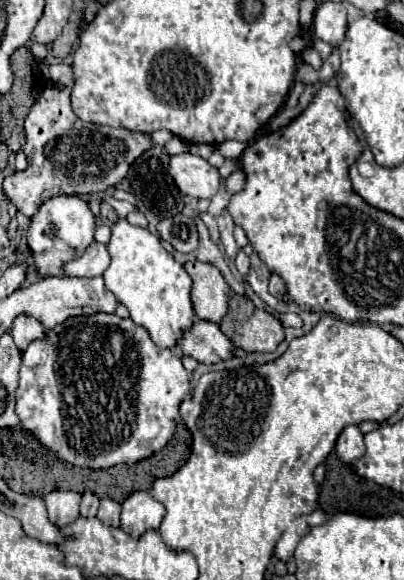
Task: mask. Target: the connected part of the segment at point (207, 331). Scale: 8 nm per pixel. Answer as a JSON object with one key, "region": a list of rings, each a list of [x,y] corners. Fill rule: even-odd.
{"region":[[[196,319],[192,329],[178,341],[178,349],[182,355],[194,357],[198,363],[212,365],[230,359],[236,345],[220,331],[216,323]]]}

